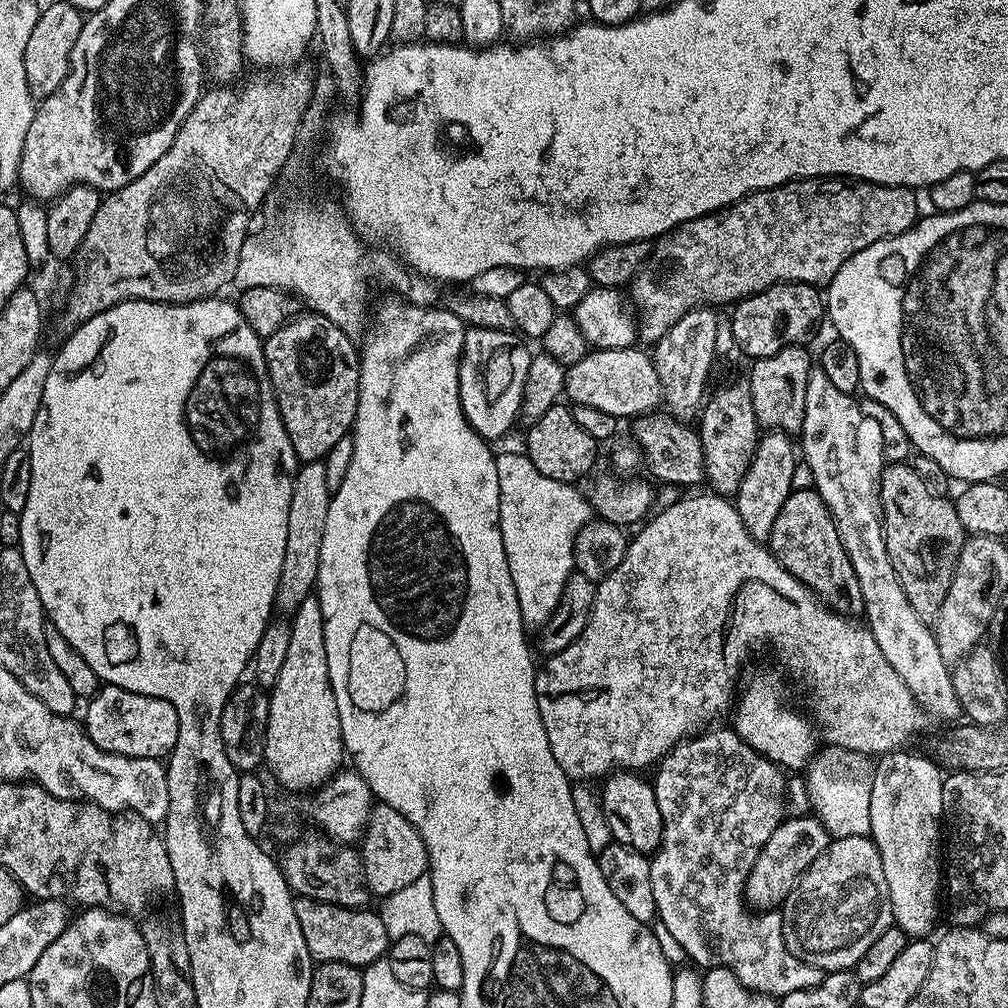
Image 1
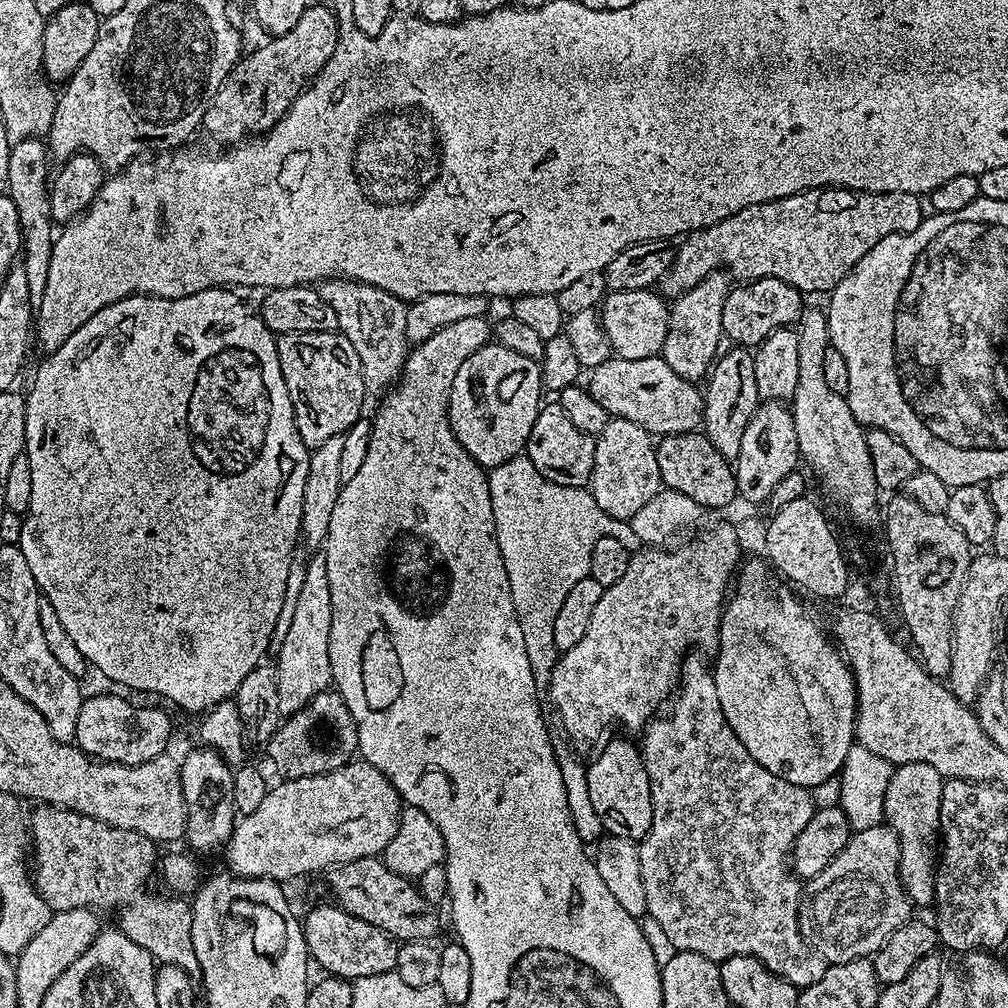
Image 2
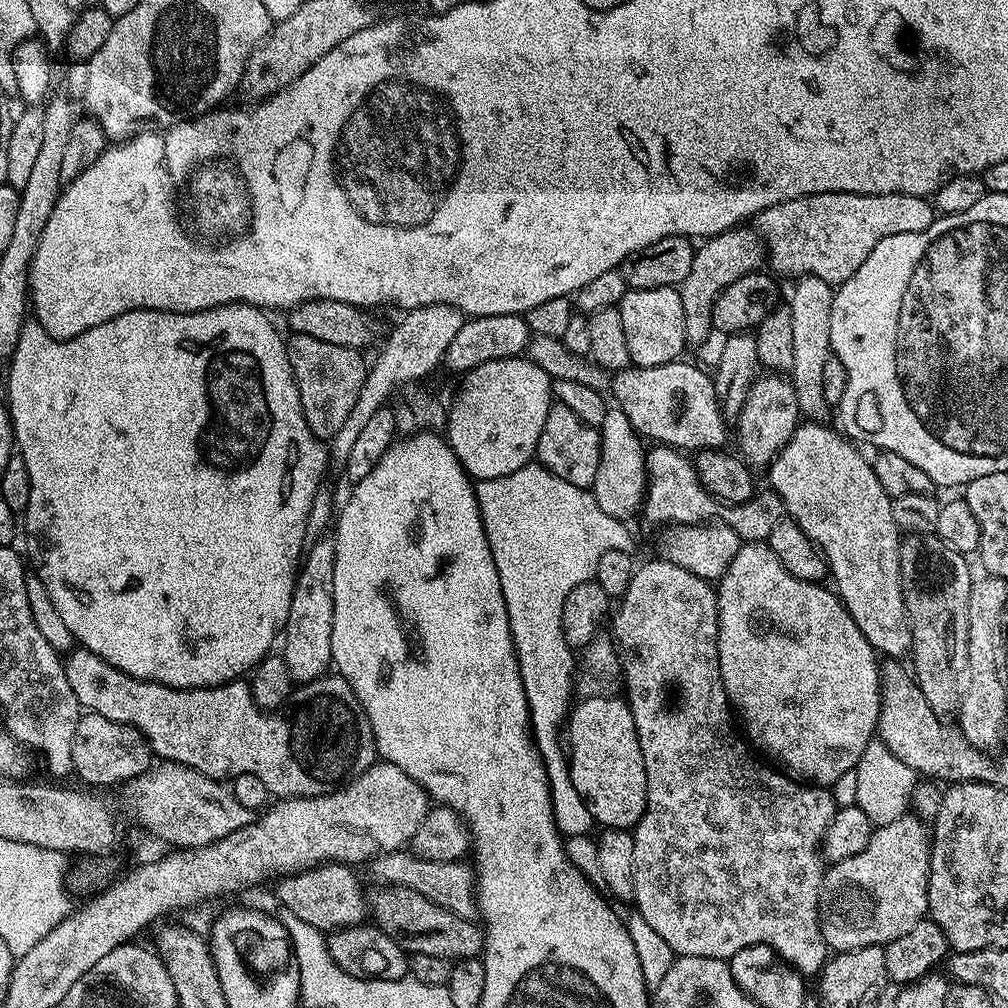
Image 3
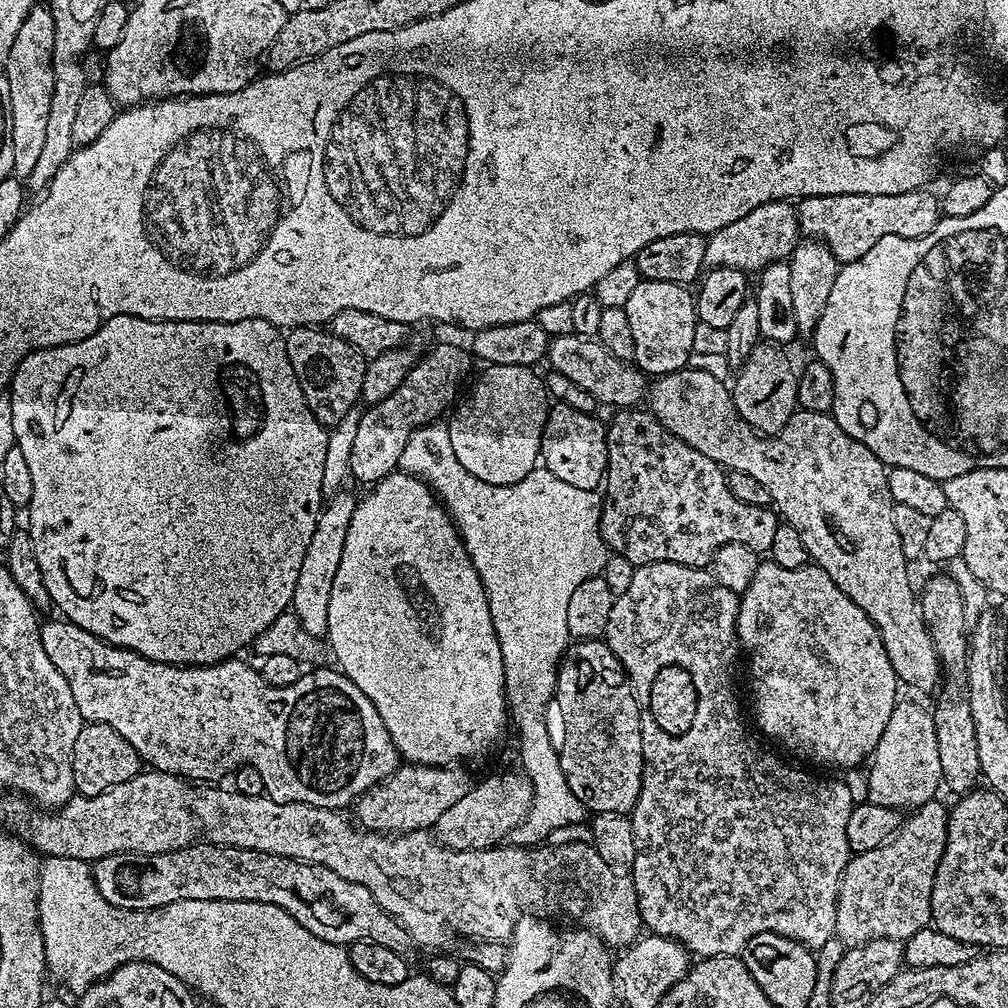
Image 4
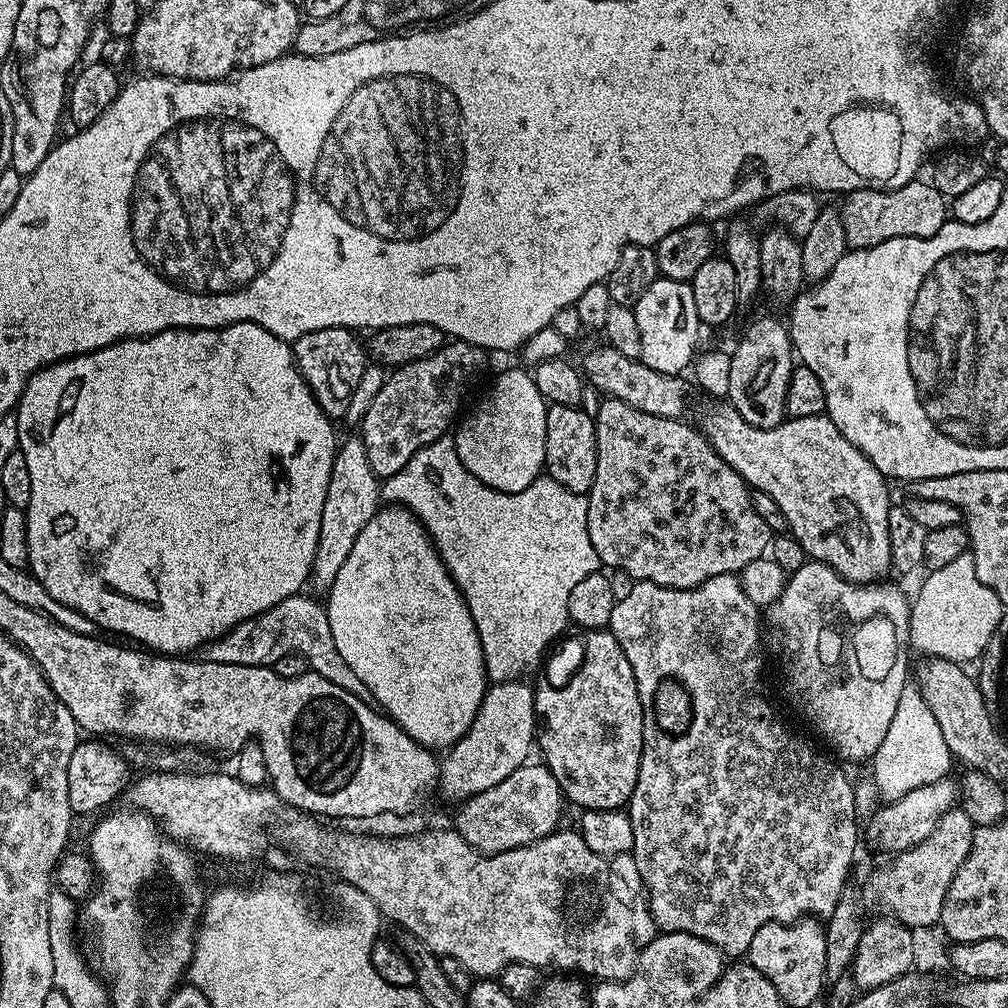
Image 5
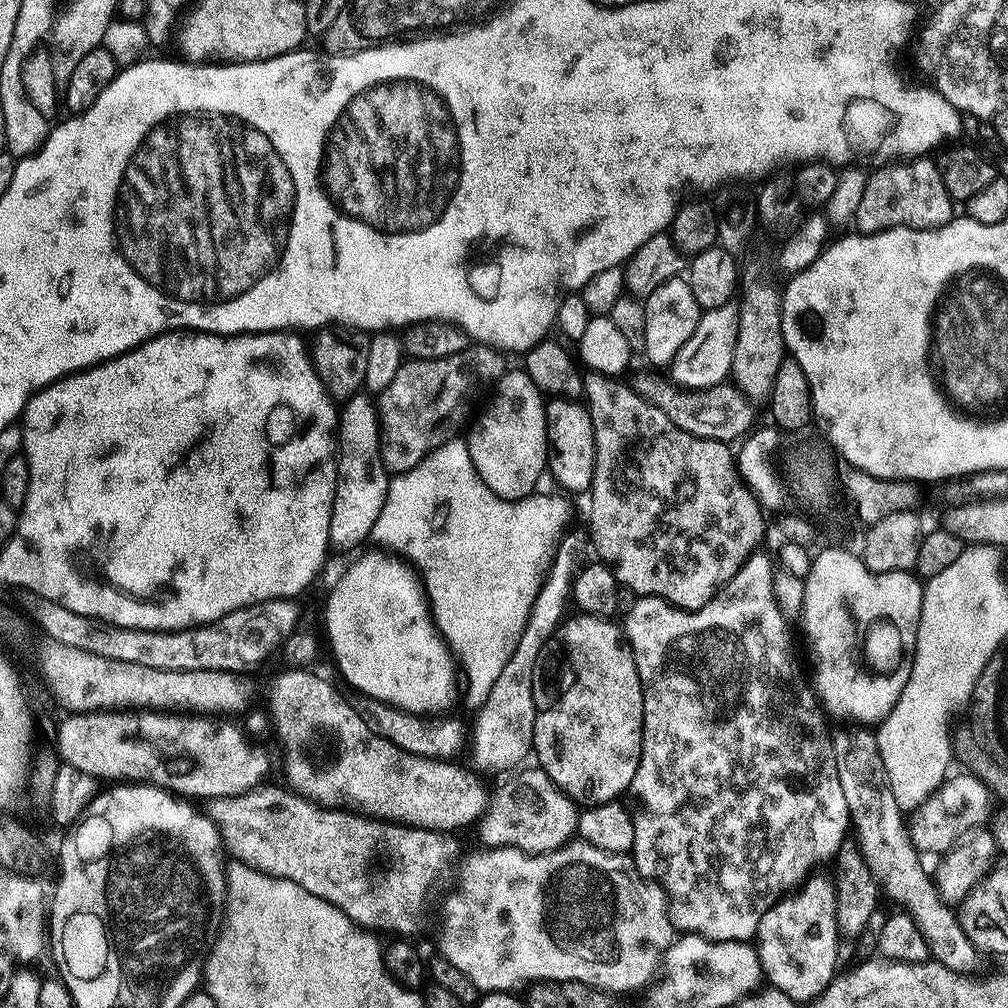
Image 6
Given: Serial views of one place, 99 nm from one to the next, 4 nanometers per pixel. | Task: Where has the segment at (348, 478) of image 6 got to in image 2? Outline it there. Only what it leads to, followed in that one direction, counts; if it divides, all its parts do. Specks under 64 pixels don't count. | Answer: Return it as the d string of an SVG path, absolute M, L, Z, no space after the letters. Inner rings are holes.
M323 554L311 557L306 566L306 578L298 602L294 602L294 618L286 642L275 653L274 667L278 678L278 706L281 713L291 714L312 703L312 699L333 687L330 670L330 578L326 578L326 558Z

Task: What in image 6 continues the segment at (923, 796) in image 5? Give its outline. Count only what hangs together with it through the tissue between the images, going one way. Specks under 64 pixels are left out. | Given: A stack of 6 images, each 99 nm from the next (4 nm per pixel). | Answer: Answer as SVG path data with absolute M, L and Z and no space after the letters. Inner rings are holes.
M949 775L944 783L938 785L931 794L920 804L920 807L911 813L907 821L908 836L917 852L927 854L949 852L957 840L968 835L973 828L979 828L989 819L990 793L988 787L977 776Z

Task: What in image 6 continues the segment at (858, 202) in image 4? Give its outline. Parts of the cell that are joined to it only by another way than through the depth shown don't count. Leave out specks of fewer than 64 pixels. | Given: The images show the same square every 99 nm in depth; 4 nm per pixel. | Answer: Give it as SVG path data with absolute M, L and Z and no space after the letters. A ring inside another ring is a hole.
M916 158L911 162L896 162L891 166L880 166L867 177L862 202L858 205L854 228L857 233L885 232L891 228L940 228L954 219L954 201L942 182L937 161L932 158Z

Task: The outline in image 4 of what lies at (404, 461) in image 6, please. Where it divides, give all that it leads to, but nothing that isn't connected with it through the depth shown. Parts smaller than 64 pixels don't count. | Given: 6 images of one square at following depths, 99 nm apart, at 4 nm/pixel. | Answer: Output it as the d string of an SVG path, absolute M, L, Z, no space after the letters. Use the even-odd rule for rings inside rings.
M440 344L417 359L394 394L382 398L382 402L365 407L355 433L354 446L351 447L351 479L356 479L363 486L375 486L379 480L397 471L402 450L406 442L410 442L410 434L422 426L439 421L453 407L457 399L456 391L465 387L464 379L472 364L474 357L467 347Z

